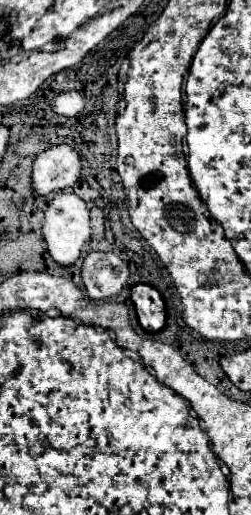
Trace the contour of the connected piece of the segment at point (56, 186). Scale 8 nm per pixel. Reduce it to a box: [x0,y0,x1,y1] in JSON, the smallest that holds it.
[31,147,81,195]

